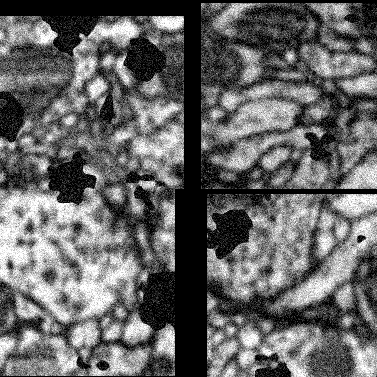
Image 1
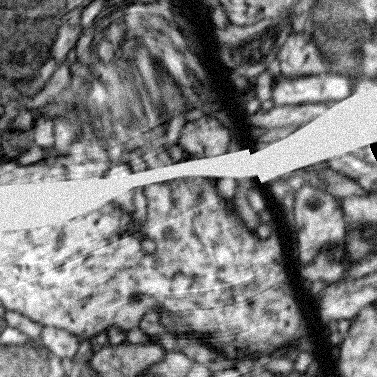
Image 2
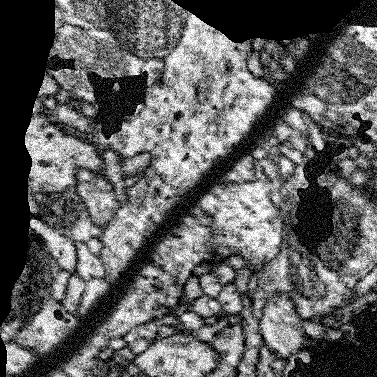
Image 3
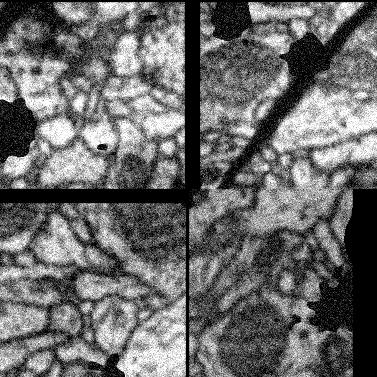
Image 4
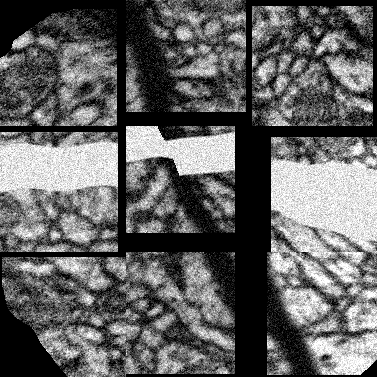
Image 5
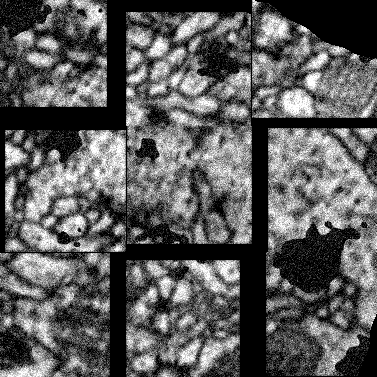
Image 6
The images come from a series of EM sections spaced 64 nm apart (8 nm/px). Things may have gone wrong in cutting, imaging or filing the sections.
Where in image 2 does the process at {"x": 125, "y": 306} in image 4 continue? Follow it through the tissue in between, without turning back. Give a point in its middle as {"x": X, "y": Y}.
{"x": 319, "y": 224}

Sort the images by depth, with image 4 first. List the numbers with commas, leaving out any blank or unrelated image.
4, 5, 1, 6, 2, 3

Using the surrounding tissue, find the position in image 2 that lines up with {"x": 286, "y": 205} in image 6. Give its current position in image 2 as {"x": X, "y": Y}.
{"x": 71, "y": 253}

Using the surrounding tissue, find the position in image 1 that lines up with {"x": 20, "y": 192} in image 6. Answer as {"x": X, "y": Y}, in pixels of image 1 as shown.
{"x": 335, "y": 166}

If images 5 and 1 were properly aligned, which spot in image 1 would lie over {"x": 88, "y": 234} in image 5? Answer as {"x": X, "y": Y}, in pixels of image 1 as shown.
{"x": 99, "y": 328}

